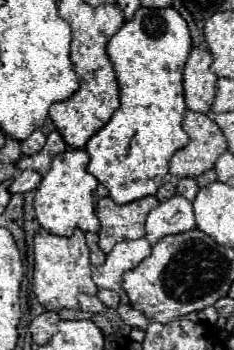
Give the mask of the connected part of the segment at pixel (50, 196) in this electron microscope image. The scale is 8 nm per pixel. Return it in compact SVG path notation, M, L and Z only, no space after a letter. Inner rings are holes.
M68 148L66 152L58 154L52 160L50 172L42 178L40 186L36 188L34 196L34 208L40 226L56 236L72 236L76 228L82 232L98 232L100 230L100 220L96 216L96 186L98 180L86 170L90 162L90 156L86 150L78 148Z

